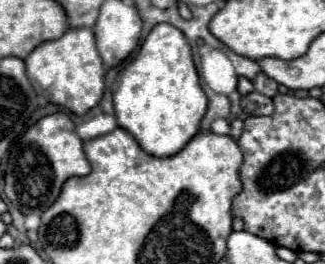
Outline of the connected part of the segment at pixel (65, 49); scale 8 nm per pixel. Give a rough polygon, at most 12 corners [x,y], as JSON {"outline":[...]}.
{"outline":[[93,29],[25,57],[51,103],[85,115],[103,95]]}

